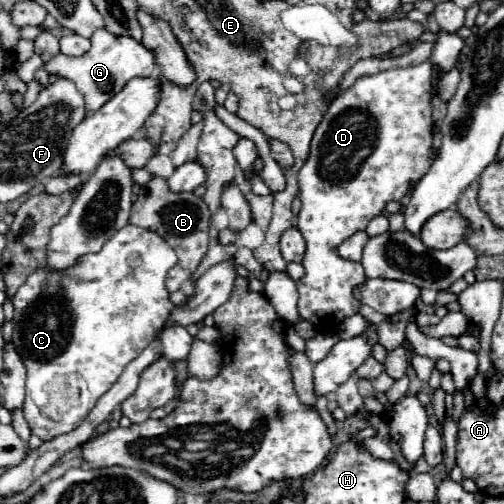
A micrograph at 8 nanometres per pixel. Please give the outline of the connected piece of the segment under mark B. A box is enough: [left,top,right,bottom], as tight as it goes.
[129,176,211,292]

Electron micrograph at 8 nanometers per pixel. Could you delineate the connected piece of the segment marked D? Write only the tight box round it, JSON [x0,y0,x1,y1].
[297,62,433,334]

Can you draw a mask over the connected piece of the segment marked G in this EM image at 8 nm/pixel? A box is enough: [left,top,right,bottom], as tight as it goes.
[44,28,155,112]

